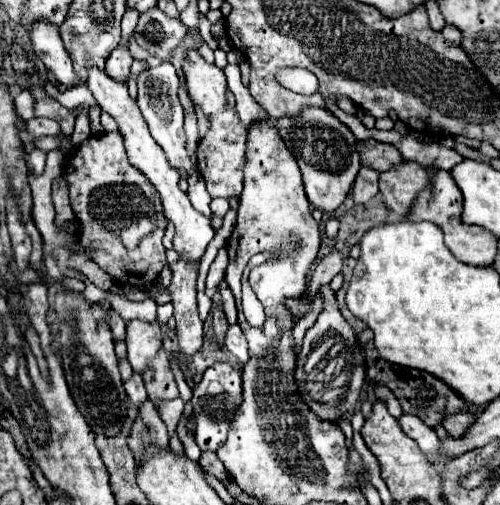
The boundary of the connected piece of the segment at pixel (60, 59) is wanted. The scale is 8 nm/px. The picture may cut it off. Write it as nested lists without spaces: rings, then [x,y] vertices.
[[[40,19],[40,23],[34,23],[30,31],[32,47],[36,55],[42,59],[46,69],[56,77],[56,81],[68,89],[84,85],[82,79],[72,69],[72,59],[60,39],[58,27],[52,25],[46,19]]]

